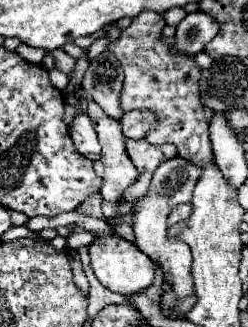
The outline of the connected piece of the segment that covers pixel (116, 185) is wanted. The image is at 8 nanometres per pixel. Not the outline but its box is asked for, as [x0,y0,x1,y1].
[88,101,138,203]

